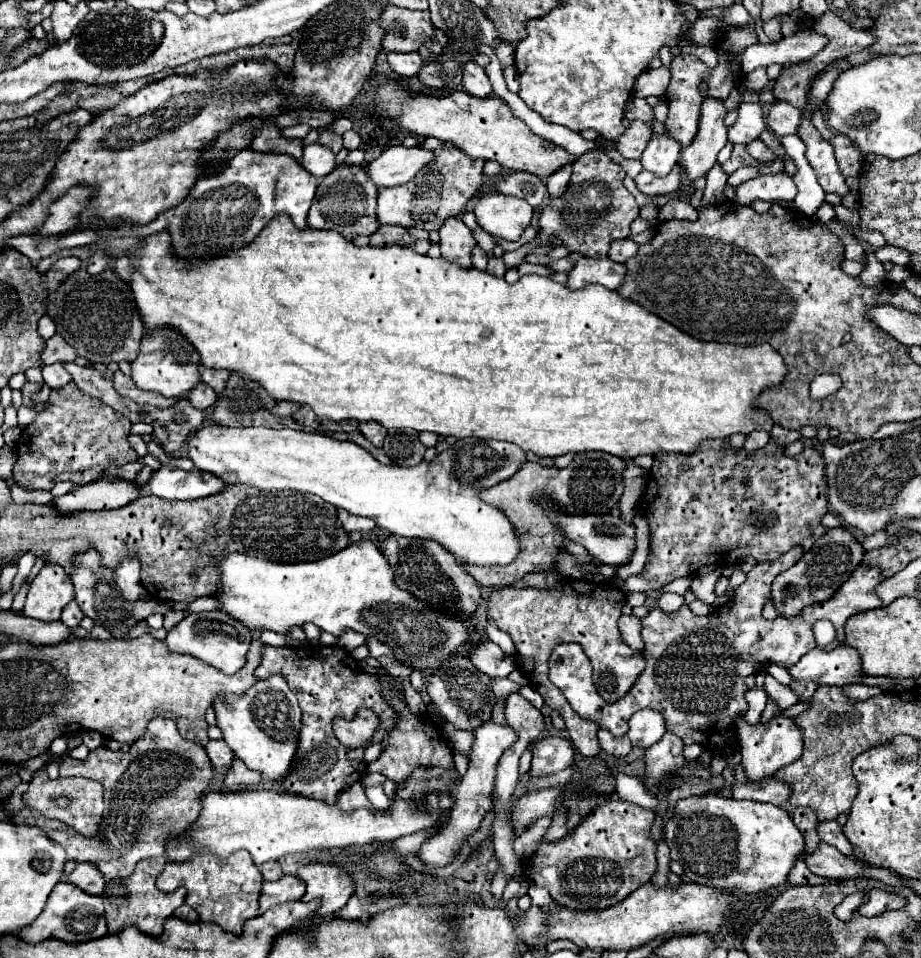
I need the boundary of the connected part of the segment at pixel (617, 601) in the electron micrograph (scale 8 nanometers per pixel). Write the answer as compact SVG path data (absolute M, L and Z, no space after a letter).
M565 580L561 582L561 586L549 590L505 586L495 590L489 598L487 614L515 642L519 670L529 678L529 684L543 696L545 704L551 706L565 720L567 734L573 746L583 756L597 756L597 752L601 752L597 739L599 727L591 721L579 718L579 714L561 694L561 690L549 682L547 660L557 644L577 642L583 646L583 652L593 664L593 684L601 698L609 704L623 698L645 668L643 654L631 650L623 642L617 628L617 620L621 616L625 598L627 596L619 592L615 584L587 580Z

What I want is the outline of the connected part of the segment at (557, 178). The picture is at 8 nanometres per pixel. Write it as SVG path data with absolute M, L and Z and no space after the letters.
M567 164L567 166L563 166L563 168L557 170L551 178L547 178L547 190L549 190L551 198L559 198L567 190L571 175L572 165Z

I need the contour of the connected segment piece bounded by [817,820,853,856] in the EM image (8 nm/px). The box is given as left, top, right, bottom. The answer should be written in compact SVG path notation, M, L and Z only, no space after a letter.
M837 820L819 822L817 832L819 832L819 838L821 838L823 842L835 846L841 854L845 854L845 856L853 854L853 846L851 846L851 842L845 838L845 834L843 834L843 830L841 830L841 826L839 826Z

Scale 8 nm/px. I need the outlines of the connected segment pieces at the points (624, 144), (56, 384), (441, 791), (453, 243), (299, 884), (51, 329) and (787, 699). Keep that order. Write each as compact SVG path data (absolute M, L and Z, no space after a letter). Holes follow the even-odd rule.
M633 120L631 126L621 134L621 138L615 140L615 148L621 152L623 158L639 160L649 140L651 140L651 128L641 120Z
M51 364L43 368L43 380L49 388L63 388L71 382L69 372L63 368L63 364Z
M419 768L413 770L411 778L397 788L393 804L379 812L359 808L343 812L337 806L305 798L301 794L285 794L279 790L245 790L245 792L209 792L201 796L201 812L191 824L187 834L179 834L181 846L169 846L169 862L187 862L199 852L209 852L219 858L227 858L237 850L247 850L255 864L279 860L285 854L309 852L309 850L335 850L347 846L365 846L371 842L393 842L401 836L427 830L437 824L439 814L453 808L453 786L459 778L457 770L445 768ZM427 794L439 794L439 808L427 810L423 798Z
M447 218L439 228L439 236L441 256L445 260L461 264L463 268L471 268L471 250L473 246L477 246L477 242L471 236L471 230L461 222L461 218Z
M281 876L275 882L263 882L263 894L259 898L259 910L265 912L271 906L289 902L289 900L301 900L305 894L303 880L297 876Z
M45 314L45 316L39 320L39 336L45 338L45 340L49 340L53 334L55 334L55 324L53 324L51 318L47 318L47 314Z
M767 676L767 678L765 678L763 690L767 692L767 696L769 696L771 700L775 700L775 704L779 706L779 710L787 710L787 708L791 708L791 706L795 706L795 704L799 702L797 694L795 694L789 686L779 684L773 676Z

